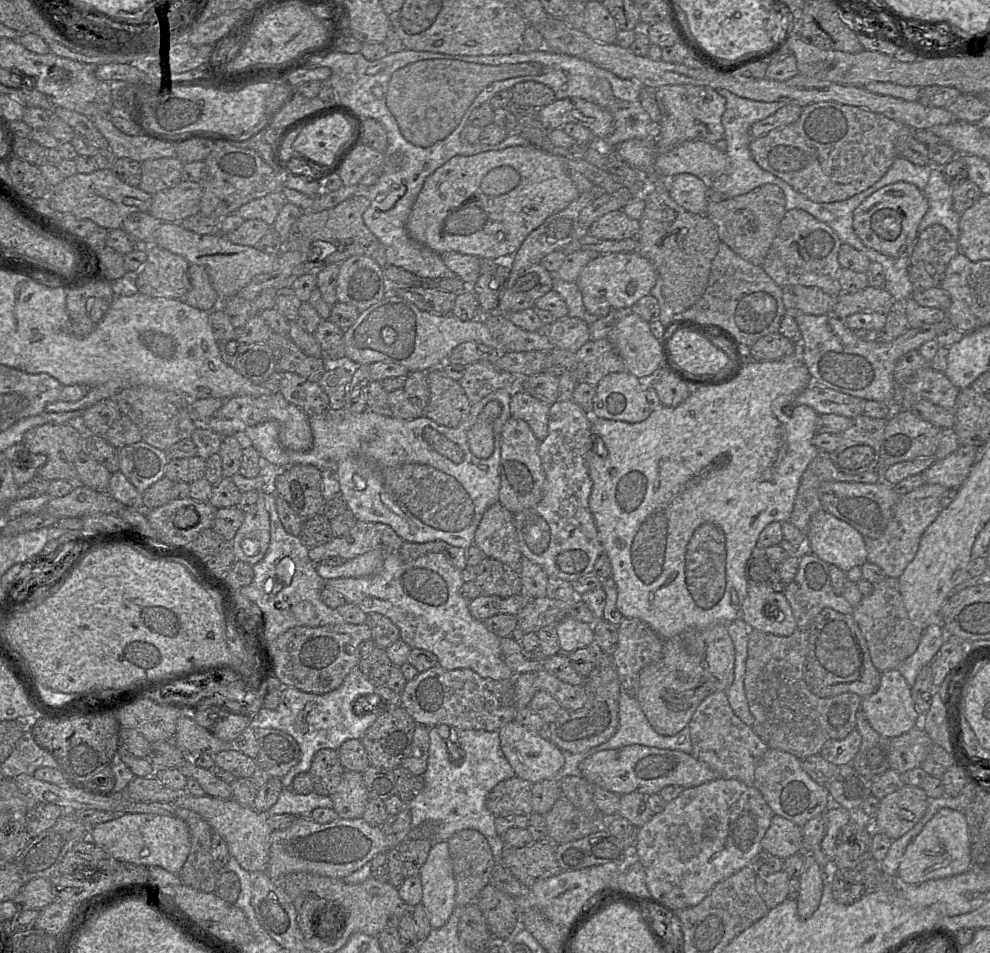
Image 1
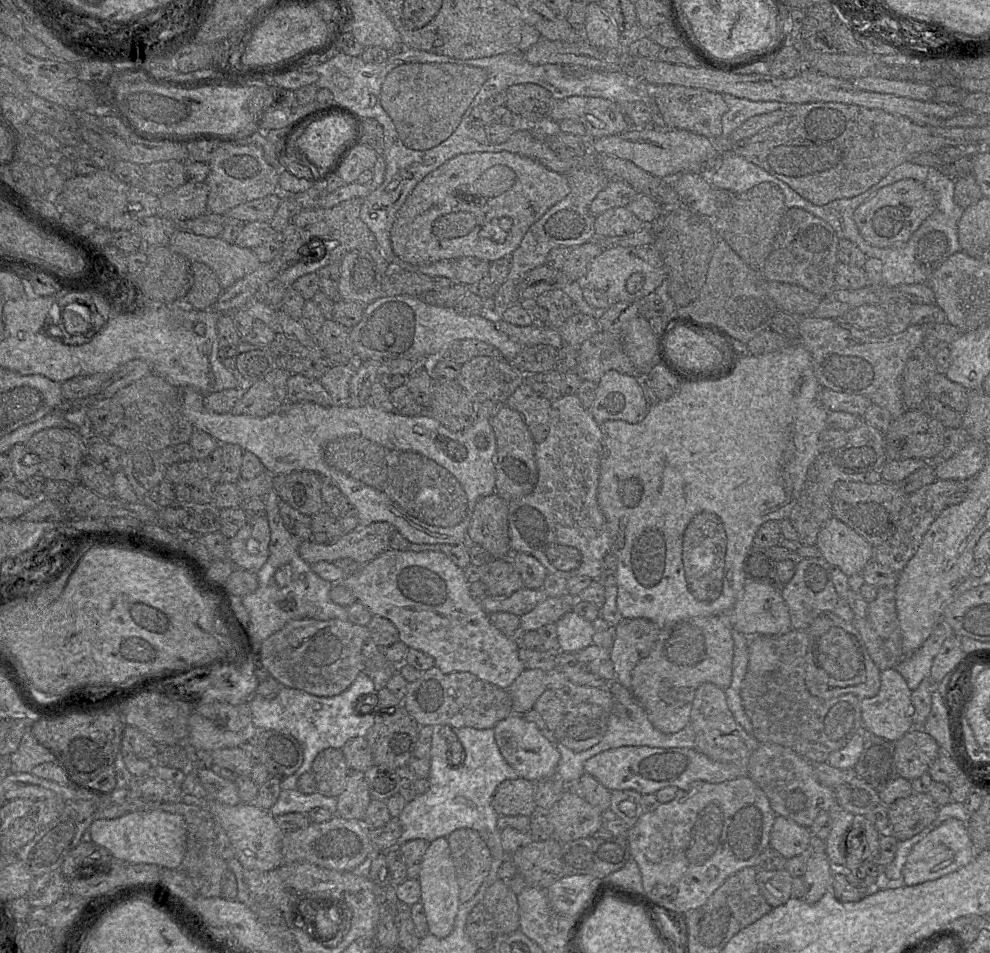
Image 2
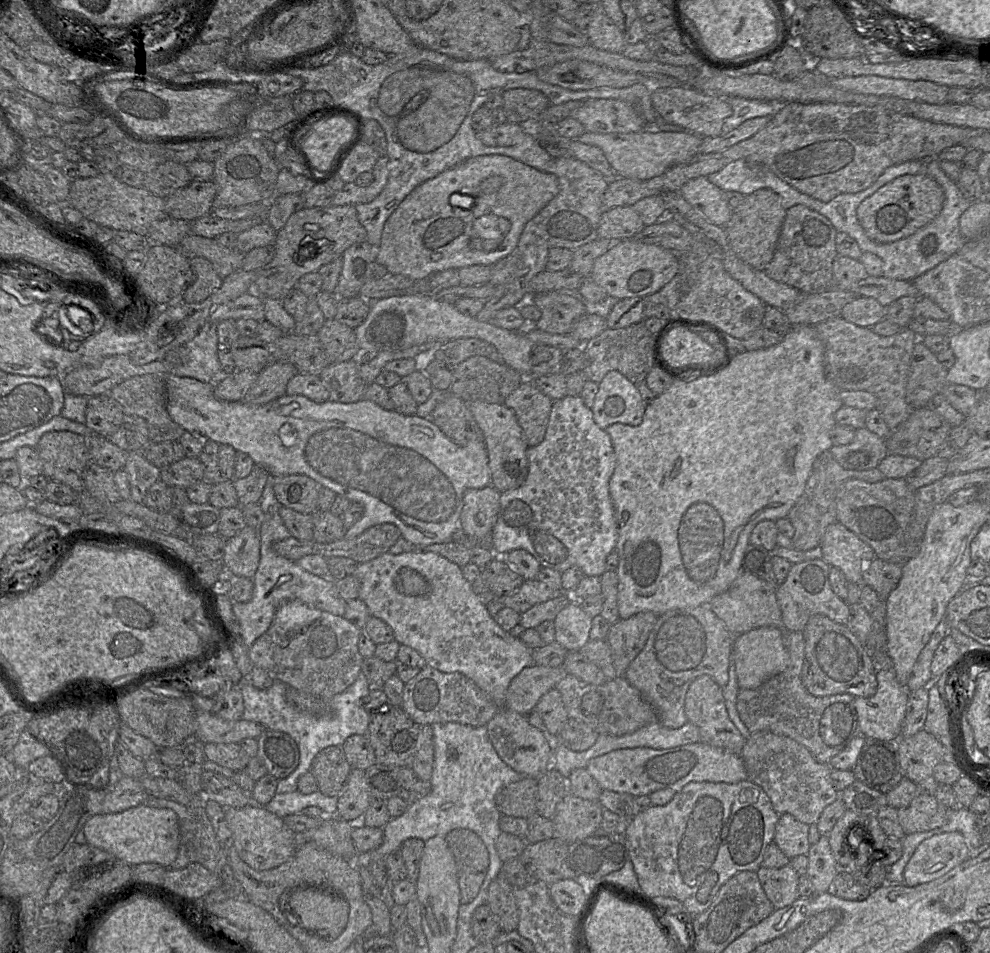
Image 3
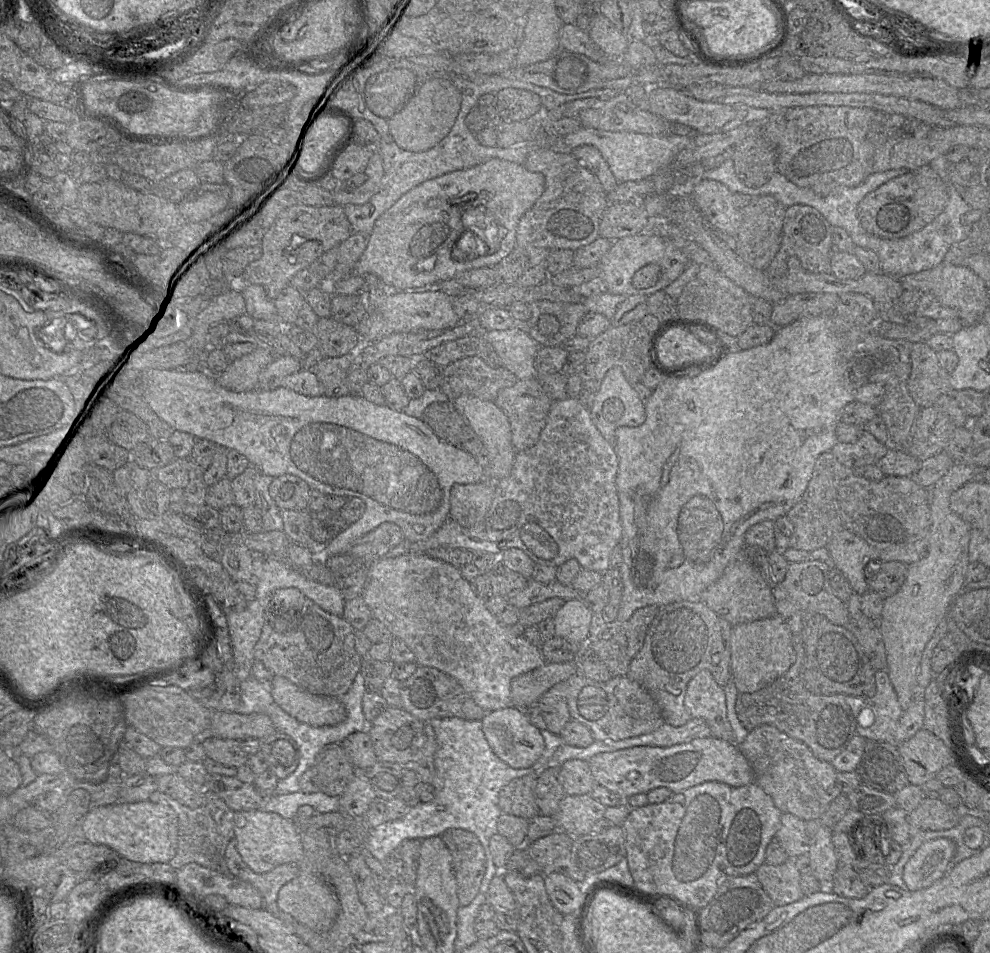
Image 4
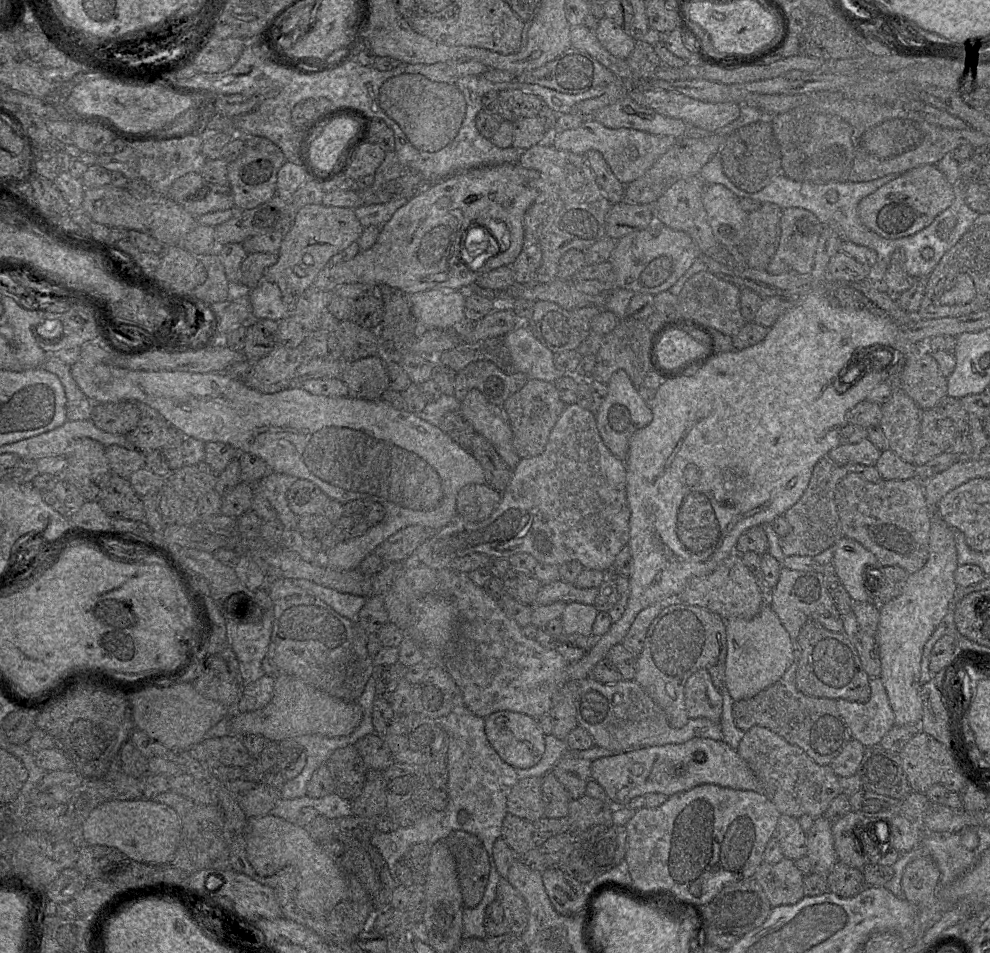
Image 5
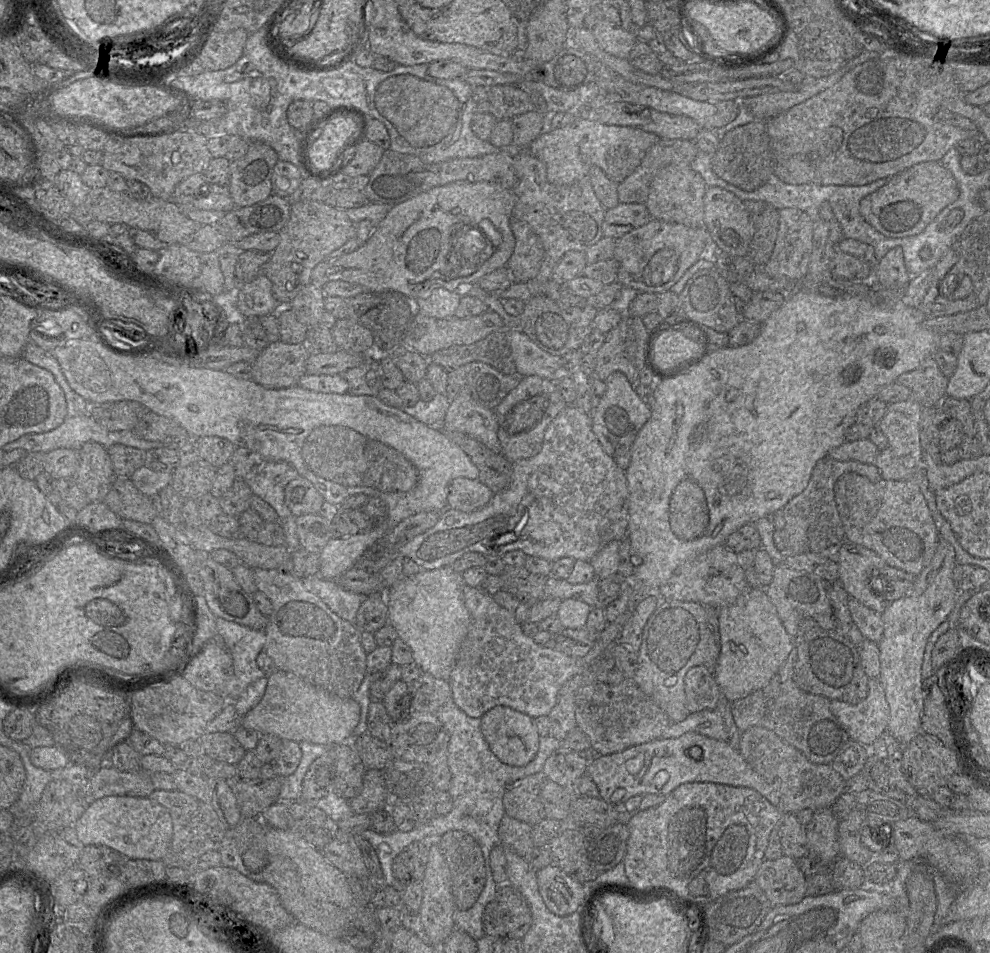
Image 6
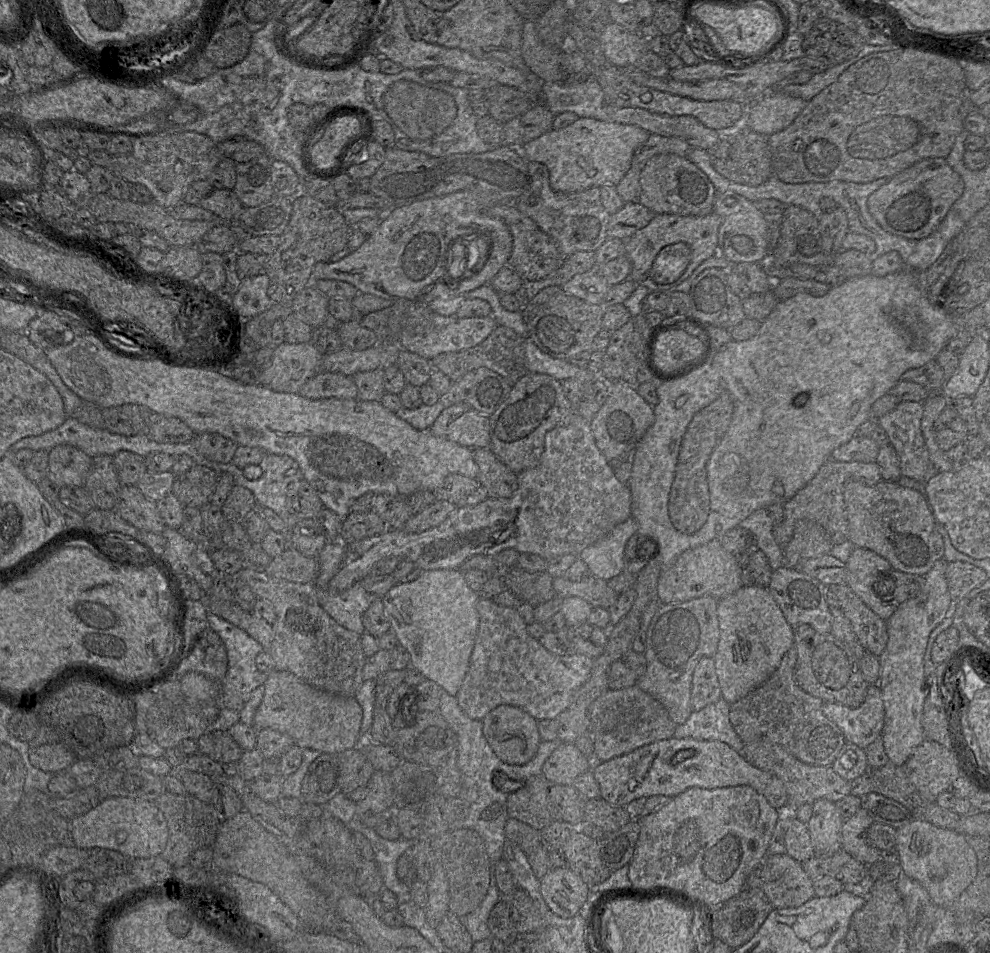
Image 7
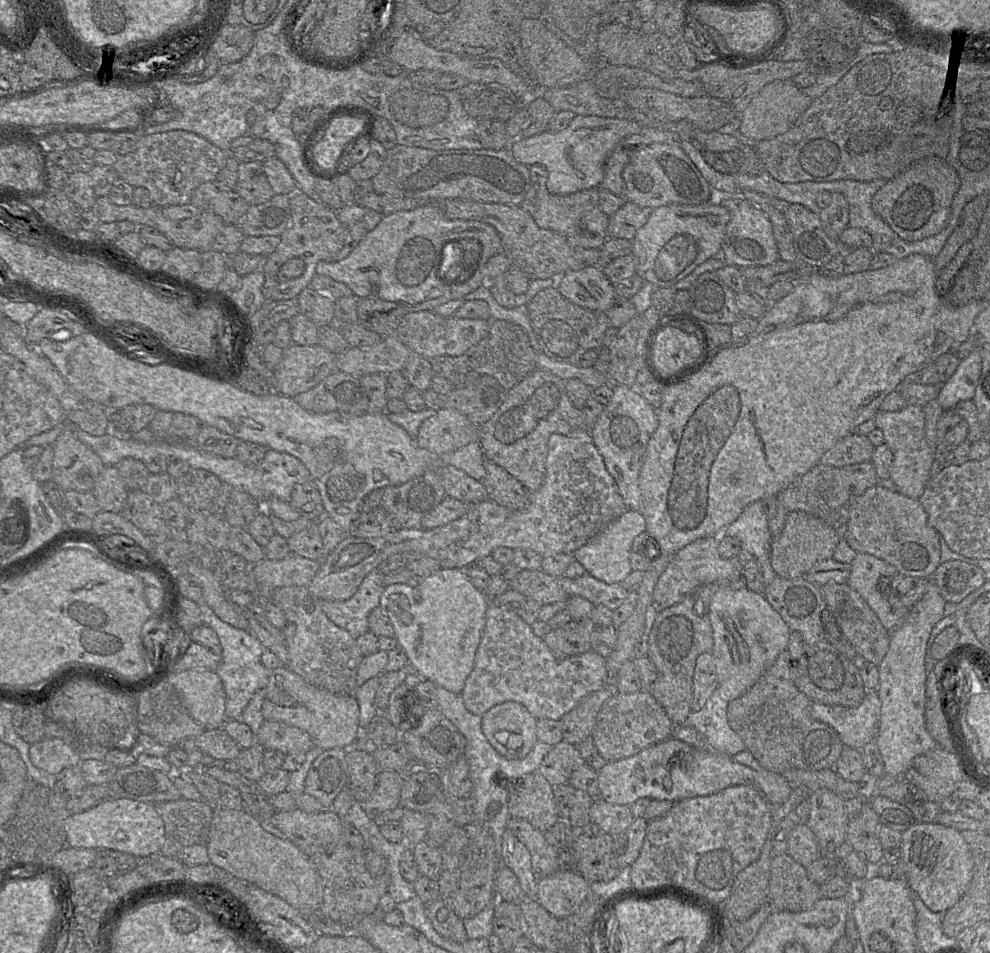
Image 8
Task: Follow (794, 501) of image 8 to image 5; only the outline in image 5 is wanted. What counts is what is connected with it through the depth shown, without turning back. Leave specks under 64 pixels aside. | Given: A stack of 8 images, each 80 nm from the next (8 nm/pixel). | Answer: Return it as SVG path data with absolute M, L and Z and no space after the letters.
M824 455L815 464L808 487L801 498L783 516L790 524L790 532L780 537L779 543L785 556L801 555L814 557L832 547L843 536L841 522L835 503L836 486L848 473L857 473L869 482L877 483L882 477L876 466L860 464L839 465L829 455Z

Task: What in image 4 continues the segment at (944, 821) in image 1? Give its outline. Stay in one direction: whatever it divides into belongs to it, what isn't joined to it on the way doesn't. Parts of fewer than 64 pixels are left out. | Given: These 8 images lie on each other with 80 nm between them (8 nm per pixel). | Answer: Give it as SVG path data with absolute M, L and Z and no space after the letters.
M945 837L924 842L904 866L906 888L917 891L941 879L951 867L955 850L954 841Z

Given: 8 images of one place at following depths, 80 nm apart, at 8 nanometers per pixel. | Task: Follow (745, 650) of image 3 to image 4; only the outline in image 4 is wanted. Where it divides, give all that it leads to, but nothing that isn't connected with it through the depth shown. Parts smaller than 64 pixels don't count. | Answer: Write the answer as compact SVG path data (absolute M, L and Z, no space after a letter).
M778 615L732 626L730 668L739 694L757 692L786 673L795 661L792 635Z

